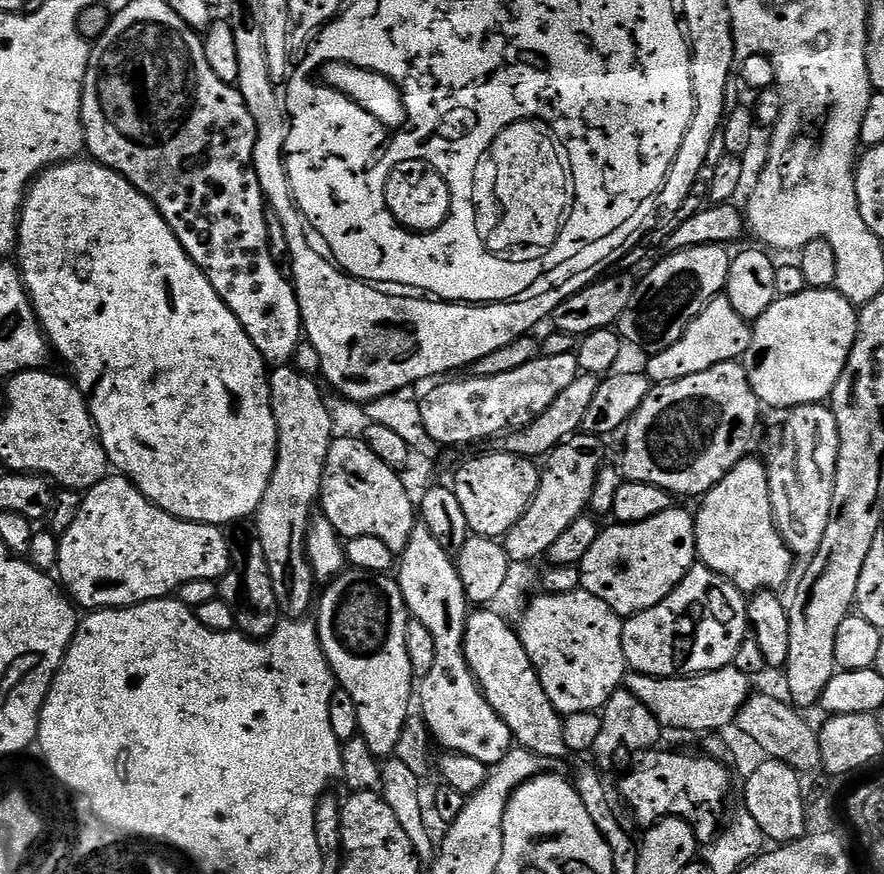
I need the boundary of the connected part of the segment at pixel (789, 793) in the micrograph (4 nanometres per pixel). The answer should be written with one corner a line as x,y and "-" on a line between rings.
768,758
754,774
750,774
743,781
743,807
758,822
762,834
773,845
790,844
793,840
801,840
807,833
808,804
800,780
801,773
794,771
791,766
783,764
780,760

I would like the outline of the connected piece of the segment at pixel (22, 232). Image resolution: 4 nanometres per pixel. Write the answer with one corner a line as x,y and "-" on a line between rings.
91,158
65,160
63,164
56,164
53,168
47,168
32,181
24,198
24,207
20,210
20,226
16,233
14,256
18,261
20,276
24,279
24,288
28,292
28,297
32,299
32,309
34,309
36,316
40,320
40,326
44,330
44,335
48,337
49,345
54,349
55,355
57,352
72,367
73,373
71,372
71,375
74,377
74,383
88,401
88,409
92,415
92,421
96,424
96,433
100,436
102,446
108,455
109,465
117,473
123,474
127,479
131,480
136,485
136,489
145,498
151,500
162,510
166,510
170,515
176,516
179,520
193,520
199,524
225,526
224,524
232,524
235,520
244,520
247,516
248,519
255,517
256,512
260,509
262,498
270,486
270,478
274,474
274,466
276,465
276,423
272,413
272,399
270,398
270,386
268,385
270,368
269,365
265,364
262,354
256,349
254,342
250,342
246,330
240,325
238,318
230,310
230,306
226,306
226,302
222,302
222,298
218,298
218,294
214,290
214,286
210,286
206,274
202,274
202,270
186,254
186,250
182,250
182,242
178,242
174,230
170,230
166,218
162,218
162,214
152,205
150,198
146,198
133,184
126,182
126,178
122,178
122,174
102,166
97,160

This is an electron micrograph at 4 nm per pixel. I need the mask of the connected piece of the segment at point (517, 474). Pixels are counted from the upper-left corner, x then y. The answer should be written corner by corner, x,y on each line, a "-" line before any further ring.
493,450
489,456
476,456
456,472
454,491
466,513
469,533
502,538
526,514
540,485
541,469
535,463
509,452

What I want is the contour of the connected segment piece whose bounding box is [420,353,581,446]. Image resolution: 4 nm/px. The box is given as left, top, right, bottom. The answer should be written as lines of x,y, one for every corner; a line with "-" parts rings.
573,353
559,354
553,357
539,355
535,360
526,362
526,366
518,366
518,370
510,370
510,374
494,374
493,376
472,376
468,380
452,380
440,382
437,388
423,393
421,404
422,423
427,434
439,444
476,444
479,440
492,440
514,431
516,428
525,428
534,418
574,382
574,378
581,375
580,364

